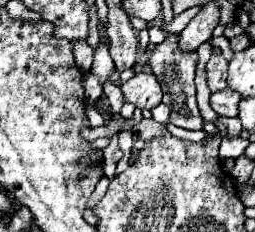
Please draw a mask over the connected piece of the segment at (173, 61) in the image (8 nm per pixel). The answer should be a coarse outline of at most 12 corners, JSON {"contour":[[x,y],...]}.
{"contour":[[155,46],[147,64],[161,82],[171,124],[201,130],[193,82],[199,56]]}

